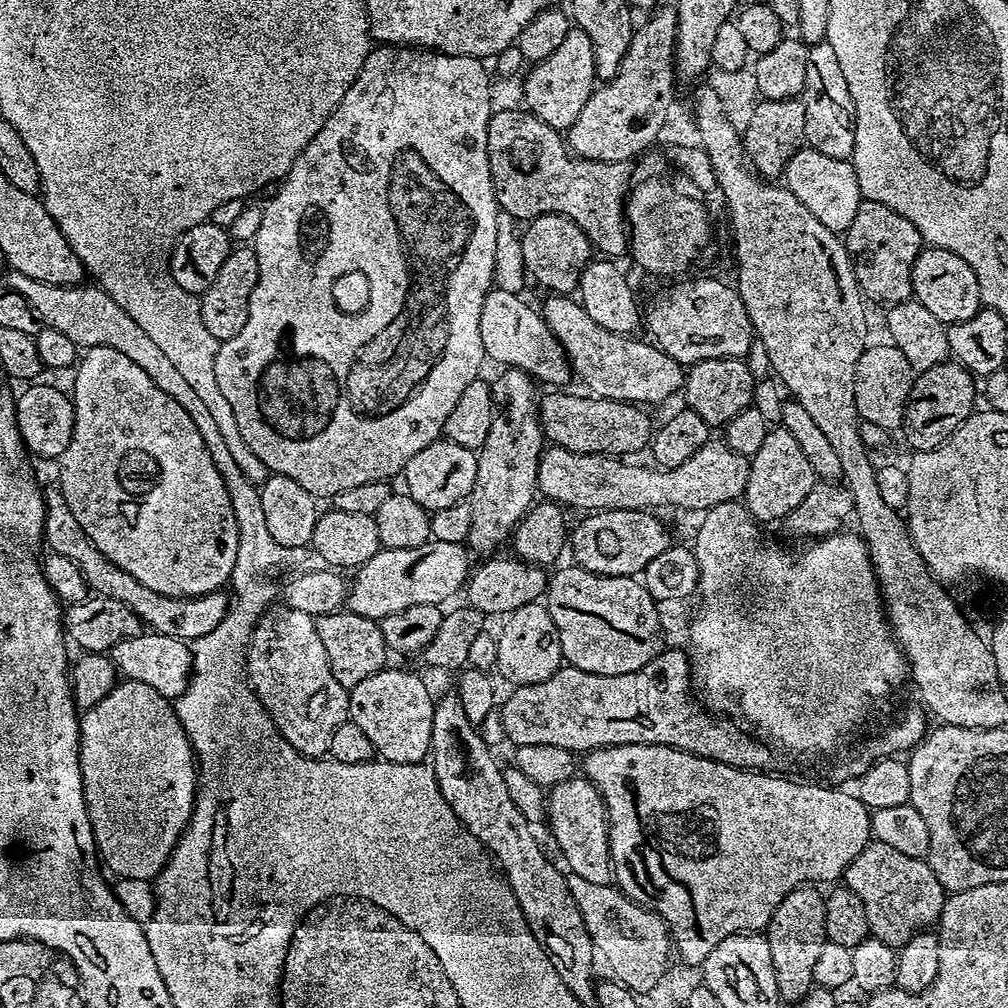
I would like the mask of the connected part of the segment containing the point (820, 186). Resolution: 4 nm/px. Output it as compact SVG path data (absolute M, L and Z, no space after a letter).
M805 146L790 158L783 179L785 187L814 214L814 218L818 218L818 222L837 234L847 233L862 199L857 172L851 161L830 158L821 151Z

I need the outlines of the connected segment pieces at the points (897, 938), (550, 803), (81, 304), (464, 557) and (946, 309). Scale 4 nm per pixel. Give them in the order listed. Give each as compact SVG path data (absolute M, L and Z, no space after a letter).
M875 839L850 862L844 871L842 884L858 894L866 909L871 939L886 942L886 946L897 950L910 942L916 932L931 929L939 921L946 899L942 882L934 878L934 870L930 870L927 859L907 857Z
M576 774L571 778L551 785L546 792L546 825L552 831L552 840L556 843L558 851L564 855L568 863L567 871L587 882L600 884L613 883L612 859L608 849L608 809L604 806L604 800L598 794L598 790L583 775Z
M9 271L7 275L7 287L18 290L18 294L22 294L26 302L30 302L43 327L66 334L66 338L70 338L70 342L74 342L80 350L106 346L110 350L118 350L118 354L126 354L130 362L142 366L142 370L150 374L154 386L158 386L162 394L170 394L170 398L174 398L174 402L178 402L178 406L182 406L182 410L190 414L194 426L198 426L200 432L208 432L208 428L218 428L206 402L198 398L194 386L186 382L185 376L174 366L175 363L170 362L166 354L162 354L161 348L146 335L142 326L138 326L138 322L134 322L134 318L130 318L130 314L126 314L126 310L122 310L122 306L118 306L114 298L110 298L110 294L106 294L98 286L84 288L85 286L43 284L34 278L26 278L26 274L13 271Z
M433 539L417 548L381 547L370 562L355 569L356 577L347 585L347 611L379 622L390 614L398 614L398 610L410 610L410 606L447 605L447 600L465 587L470 572L468 556L470 552L464 544Z
M935 246L921 247L914 262L912 296L919 304L926 306L926 310L930 310L930 314L934 314L934 318L941 320L945 326L961 324L974 318L974 314L982 307L980 283L972 267L958 254Z

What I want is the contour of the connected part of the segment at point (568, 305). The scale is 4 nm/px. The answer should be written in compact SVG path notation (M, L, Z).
M552 294L542 307L544 321L564 347L571 369L580 375L587 391L602 400L622 400L625 404L649 406L681 391L685 369L670 354L647 339L635 340L635 335L623 336L598 326L580 305L579 299L568 294Z

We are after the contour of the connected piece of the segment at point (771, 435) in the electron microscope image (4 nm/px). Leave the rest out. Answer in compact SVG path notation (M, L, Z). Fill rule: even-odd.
M782 426L769 427L762 446L750 456L750 467L746 478L746 490L742 503L748 509L748 515L761 525L767 526L771 520L783 521L806 494L817 484L814 466L810 466L809 459L798 446L794 434Z

